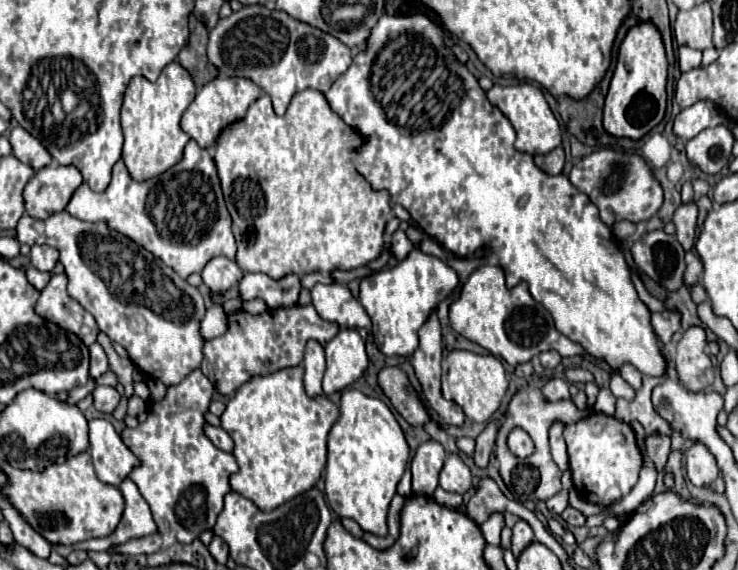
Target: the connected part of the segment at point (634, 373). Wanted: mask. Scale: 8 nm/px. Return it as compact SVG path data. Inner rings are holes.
M623 365L623 367L619 369L619 373L621 373L621 377L623 377L631 387L635 387L635 389L641 387L641 373L639 373L633 365Z

